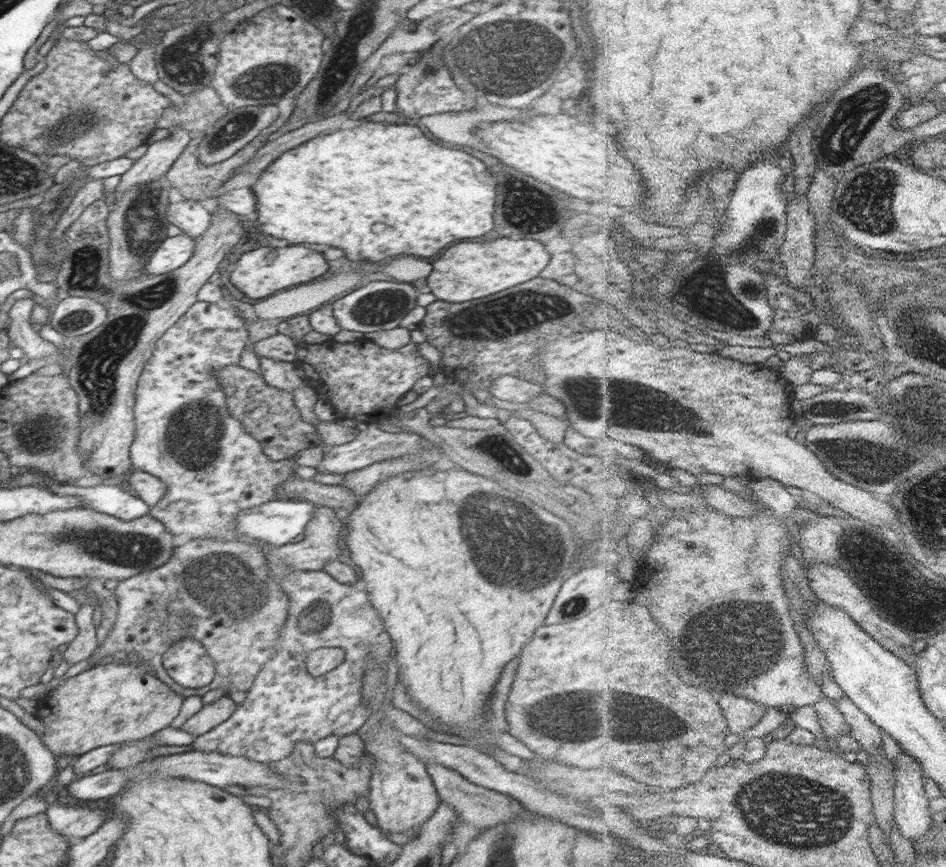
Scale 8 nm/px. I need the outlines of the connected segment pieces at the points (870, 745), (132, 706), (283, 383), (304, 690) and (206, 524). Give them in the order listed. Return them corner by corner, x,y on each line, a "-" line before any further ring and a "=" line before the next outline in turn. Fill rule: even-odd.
844,695
842,698
836,699
835,702
853,728
852,734
860,741
861,746
872,757
879,753
883,747
882,742
884,742
882,740
882,727
876,724
866,712
863,712
851,696
=
109,659
70,677
63,686
44,695
39,702
37,716
45,724
44,735
41,738
48,749
60,756
81,755
99,746
140,740
163,728
170,727
174,718
178,716
183,701
184,697
175,694
166,683
158,677
152,676
140,666
118,665
=
259,357
259,372
264,380
281,391
290,391
305,378
305,371
297,362
274,360
273,358
=
323,570
298,571
286,573
282,580
284,592
289,597
289,616
275,643
276,654
262,661
261,671
257,674
251,689
246,691
246,699
230,715
228,720
212,730
197,736
191,744
194,751
219,752
232,756
245,756
258,762
274,762
286,758
294,749
294,744
306,741
314,744
317,740
330,735
339,738
359,732
359,728
369,719
371,710
363,703
362,688
367,672
367,662
375,660
377,666
389,665
391,643
384,623
377,615
376,608
369,601
369,594
361,585
343,585
-
322,648
342,648
344,660
340,666
324,676
312,676
305,667
308,652
=
196,301
187,313
182,315
157,341
153,355
146,361
143,372
139,376
137,382
137,389
135,390
135,424
136,434
134,436
134,442
132,447
132,460
135,463
135,470
146,472
164,482
166,488
171,488
171,491
166,492
153,507
149,509
149,515
159,520
171,533
186,534
192,539
214,539
214,540
244,540
244,543
260,543
260,547
264,549
264,555
272,551
275,547
272,544
268,544
260,539
254,537
248,537
246,535
239,535
237,533
237,516
255,506
260,506
265,502
272,500
278,500
283,498
276,494
278,485
282,485
284,481
288,482
288,479
294,477
294,466
296,462
292,459
286,459
282,461
272,461
262,450
262,446
258,439
252,436
251,430
247,428
240,420
235,420
229,411
227,410
226,394
221,389
217,378
214,377
214,372
220,370
225,366
231,364
239,364
240,354
246,349
246,346
250,342
249,327
245,326
244,318
237,315
236,308
226,308
222,303
207,303
202,301

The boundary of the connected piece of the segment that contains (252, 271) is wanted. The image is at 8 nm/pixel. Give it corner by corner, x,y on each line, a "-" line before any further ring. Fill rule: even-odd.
283,244
276,248
270,247
268,250
258,248
250,252
238,252
238,256
240,258
236,258
230,268
230,282
248,298
256,298
256,300
319,279
329,268
320,252
314,252
306,246

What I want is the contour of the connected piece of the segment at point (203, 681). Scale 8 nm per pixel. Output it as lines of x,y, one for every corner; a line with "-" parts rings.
192,637
172,643
161,660
170,678
186,688
202,688
212,682
216,673
213,658
204,645

